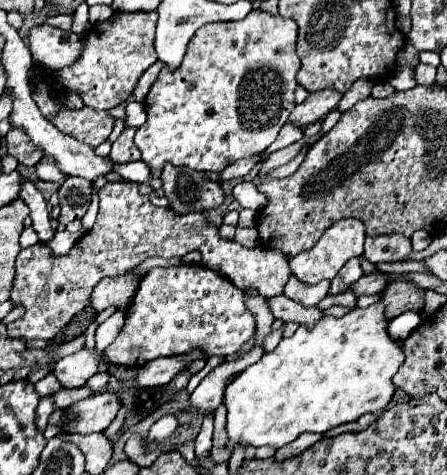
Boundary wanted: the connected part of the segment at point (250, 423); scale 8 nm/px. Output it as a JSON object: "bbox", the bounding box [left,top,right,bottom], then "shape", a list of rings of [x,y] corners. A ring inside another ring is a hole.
{"bbox":[226,303,404,451],"shape":[[[374,303],[366,309],[354,307],[340,319],[322,317],[312,331],[300,325],[290,339],[282,339],[272,353],[264,353],[258,363],[250,365],[226,387],[226,449],[234,451],[238,445],[280,449],[302,433],[326,433],[332,427],[356,421],[364,413],[384,411],[396,389],[392,375],[404,363],[404,353],[400,345],[388,337],[386,327],[388,319],[384,319],[382,303]]]}

